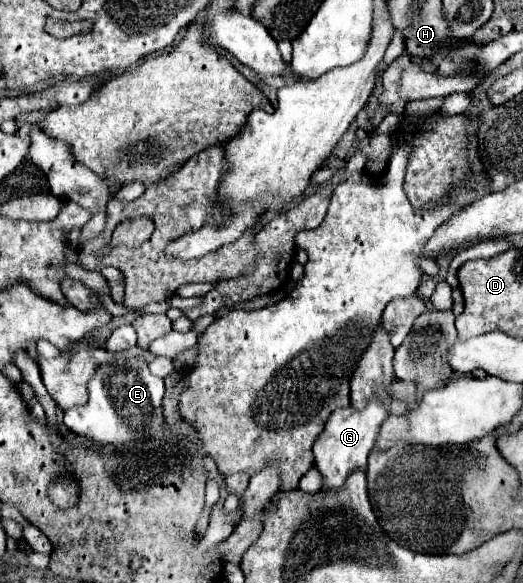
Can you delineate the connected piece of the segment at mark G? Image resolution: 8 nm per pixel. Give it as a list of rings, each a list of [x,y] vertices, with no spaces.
[[[371,398],[371,402],[359,412],[351,406],[347,406],[347,408],[335,410],[329,416],[325,430],[319,434],[319,438],[313,444],[315,468],[323,476],[323,488],[321,490],[325,490],[325,492],[337,490],[337,488],[341,488],[341,484],[347,480],[347,476],[351,472],[367,468],[367,456],[373,450],[379,428],[387,416],[389,416],[389,412],[385,410],[383,402],[379,402],[377,398]]]

